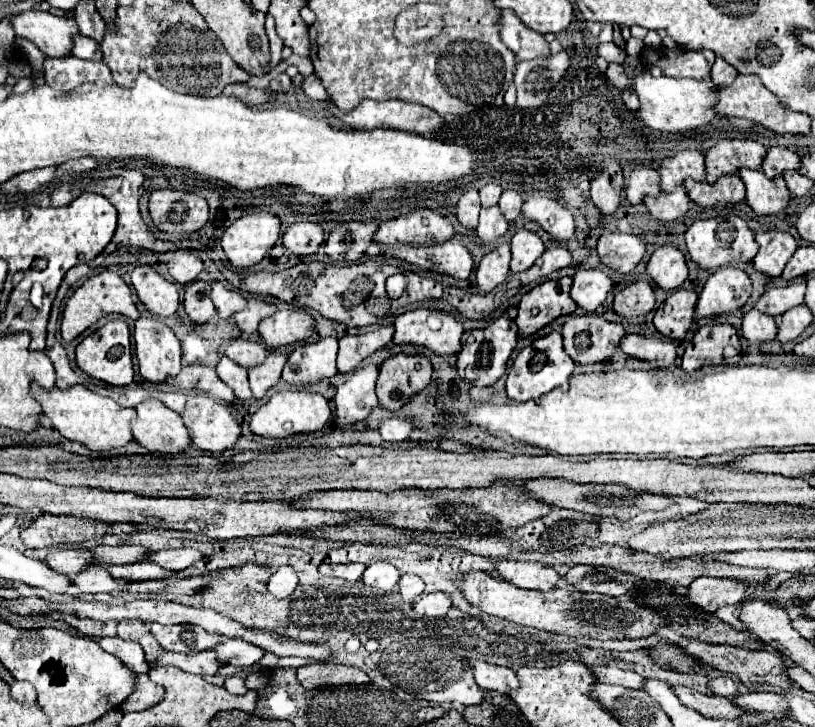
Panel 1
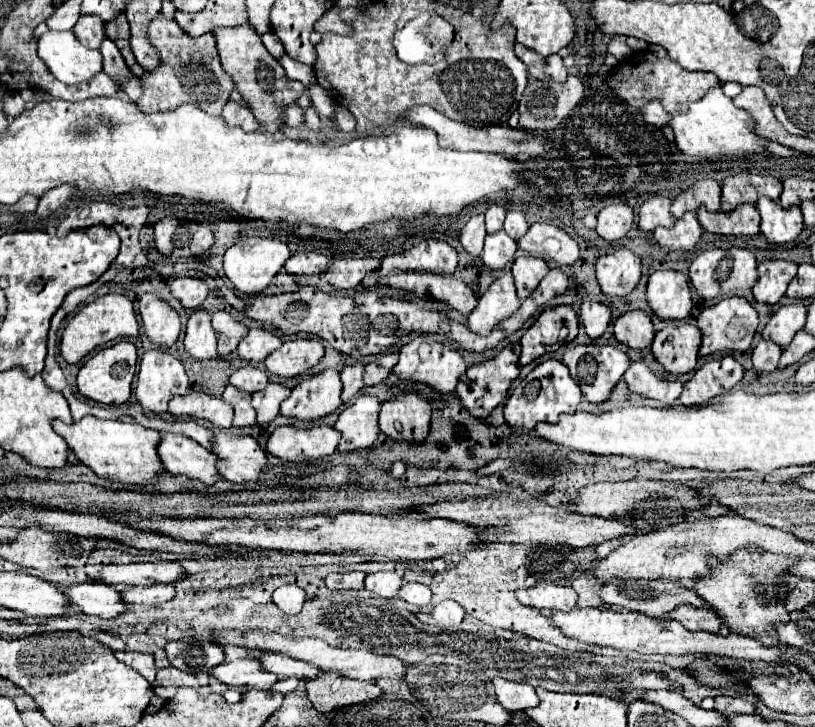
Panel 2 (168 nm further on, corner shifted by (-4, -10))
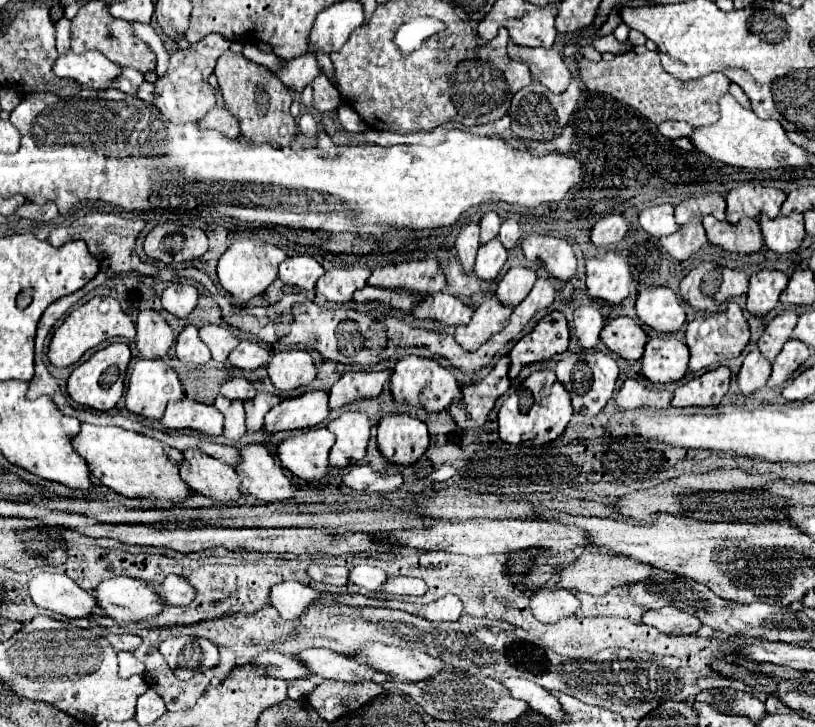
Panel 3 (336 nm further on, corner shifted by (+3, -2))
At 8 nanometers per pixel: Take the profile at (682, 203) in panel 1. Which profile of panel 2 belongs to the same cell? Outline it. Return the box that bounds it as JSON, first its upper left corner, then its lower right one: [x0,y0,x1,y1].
[653,212,703,250]

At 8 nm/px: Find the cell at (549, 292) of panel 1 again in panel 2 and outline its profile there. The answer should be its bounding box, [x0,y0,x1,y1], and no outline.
[519,304,579,366]

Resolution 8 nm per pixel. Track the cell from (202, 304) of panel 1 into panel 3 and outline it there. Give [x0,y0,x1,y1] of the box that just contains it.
[176,326,210,366]

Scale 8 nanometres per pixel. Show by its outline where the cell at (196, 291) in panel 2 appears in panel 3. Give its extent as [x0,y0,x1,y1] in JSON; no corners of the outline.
[162,284,198,318]

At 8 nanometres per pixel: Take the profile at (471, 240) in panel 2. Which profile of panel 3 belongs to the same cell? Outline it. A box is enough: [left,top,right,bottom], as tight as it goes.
[456,224,480,274]

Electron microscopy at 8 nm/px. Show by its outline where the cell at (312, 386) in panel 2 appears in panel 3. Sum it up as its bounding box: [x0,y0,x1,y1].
[264,392,328,434]

